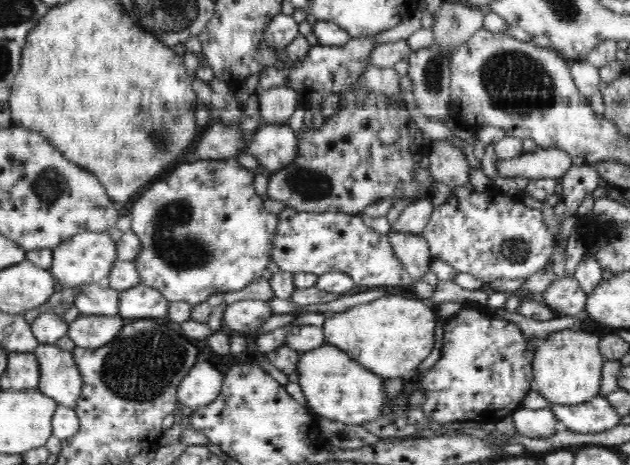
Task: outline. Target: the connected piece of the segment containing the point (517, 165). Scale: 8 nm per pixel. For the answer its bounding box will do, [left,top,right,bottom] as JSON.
[496,148,574,179]

